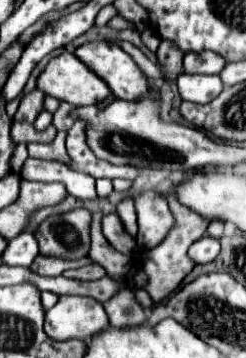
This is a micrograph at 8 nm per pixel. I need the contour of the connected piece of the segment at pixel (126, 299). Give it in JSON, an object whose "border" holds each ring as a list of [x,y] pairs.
{"border":[[[131,289],[119,291],[113,299],[103,303],[109,323],[115,327],[127,327],[127,325],[141,325],[145,321],[141,305],[135,301]]]}

